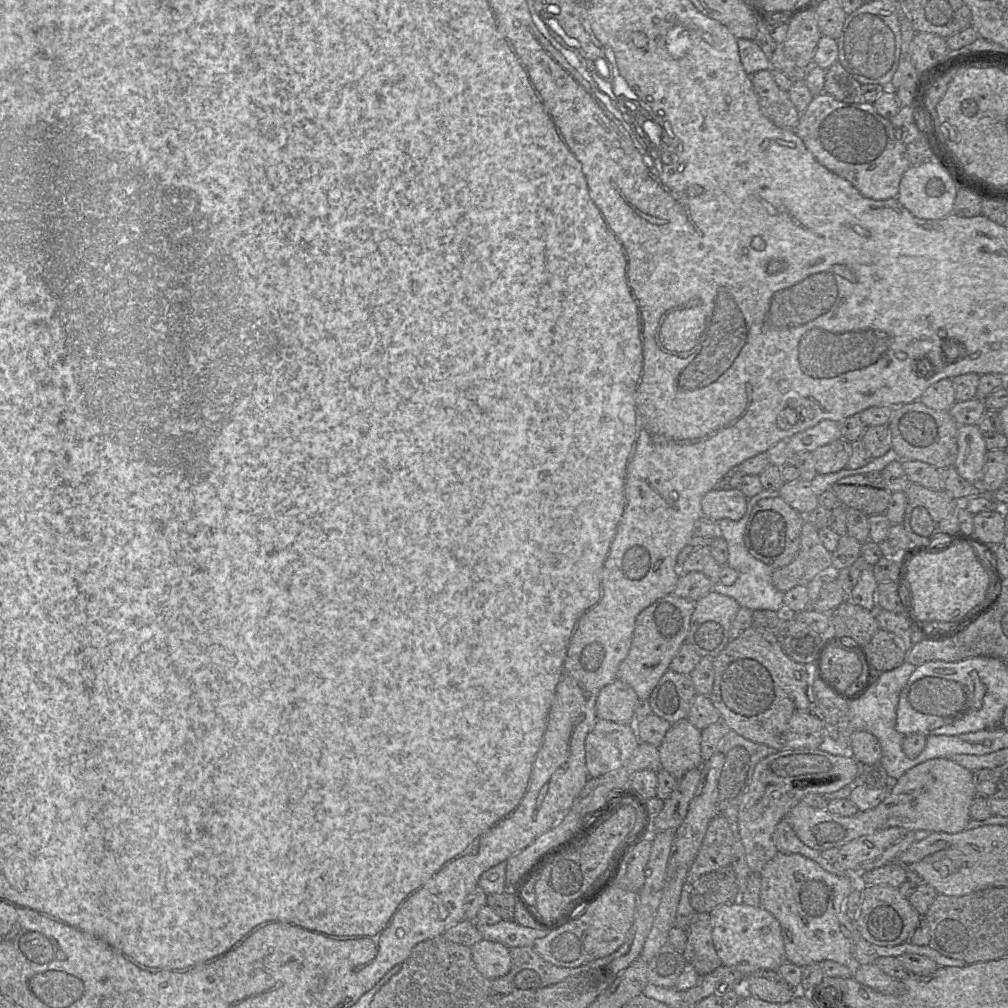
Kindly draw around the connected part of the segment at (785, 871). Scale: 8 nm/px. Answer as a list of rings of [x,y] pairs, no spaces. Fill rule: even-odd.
[[[778,853],[770,860],[759,875],[761,878],[760,907],[770,912],[780,923],[786,961],[805,967],[830,960],[850,968],[854,974],[859,966],[854,958],[854,945],[860,937],[857,926],[844,912],[844,903],[855,888],[853,878],[835,876],[825,871],[815,861],[800,854],[783,853]]]

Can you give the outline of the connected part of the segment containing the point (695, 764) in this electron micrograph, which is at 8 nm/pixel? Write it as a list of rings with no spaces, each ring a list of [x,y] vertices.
[[[688,718],[672,724],[658,752],[662,769],[678,780],[690,770],[701,769],[705,762],[701,755],[701,730]]]

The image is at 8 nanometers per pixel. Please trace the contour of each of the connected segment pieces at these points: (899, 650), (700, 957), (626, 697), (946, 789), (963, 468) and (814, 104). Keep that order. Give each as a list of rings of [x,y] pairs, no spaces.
[[[879,628],[864,645],[870,663],[882,672],[893,670],[906,661],[907,650],[892,632]]]
[[[696,912],[691,915],[688,940],[683,956],[701,976],[722,966],[712,939],[712,918],[710,913]]]
[[[622,680],[604,686],[595,703],[598,719],[617,724],[632,724],[635,721],[635,708],[639,698],[634,689]]]
[[[933,758],[920,763],[906,771],[899,779],[892,781],[890,794],[876,807],[858,811],[852,816],[841,816],[827,809],[809,806],[802,801],[787,814],[788,822],[798,838],[808,847],[822,852],[843,845],[861,836],[891,827],[902,827],[909,830],[925,830],[929,832],[958,833],[966,829],[970,822],[970,805],[976,797],[974,772],[954,762],[950,758]]]
[[[959,425],[958,453],[953,466],[961,477],[970,483],[980,485],[987,452],[985,439],[978,425]]]
[[[822,92],[813,97],[801,114],[794,132],[821,165],[849,181],[863,196],[873,200],[897,197],[901,177],[910,166],[907,144],[898,138],[892,122],[878,114],[873,103],[845,103]]]

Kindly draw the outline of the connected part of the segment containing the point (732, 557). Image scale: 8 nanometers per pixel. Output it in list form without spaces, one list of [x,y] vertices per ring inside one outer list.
[[[762,490],[760,493],[751,497],[747,501],[747,512],[739,520],[722,519],[717,522],[718,535],[723,537],[728,544],[727,565],[738,573],[738,578],[734,584],[726,586],[721,582],[714,584],[713,591],[734,598],[740,607],[751,610],[772,610],[782,613],[785,609],[783,602],[784,593],[779,591],[772,584],[772,574],[774,569],[769,565],[754,558],[747,550],[744,542],[744,532],[746,525],[751,517],[752,509],[763,498],[779,497],[777,490]]]

